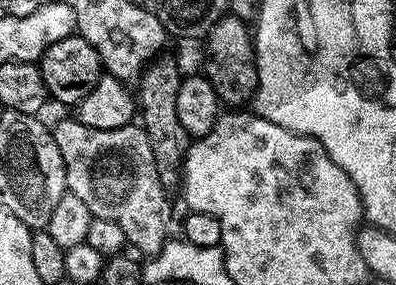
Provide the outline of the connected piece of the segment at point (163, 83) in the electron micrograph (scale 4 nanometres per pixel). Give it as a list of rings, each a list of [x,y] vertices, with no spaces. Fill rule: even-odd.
[[[158,56],[146,65],[135,90],[135,101],[139,107],[139,125],[144,130],[151,144],[151,152],[155,156],[159,180],[162,186],[172,188],[181,181],[181,164],[189,151],[191,135],[187,128],[183,128],[183,124],[179,124],[179,112],[175,105],[183,71],[177,67],[175,59],[165,57]]]

